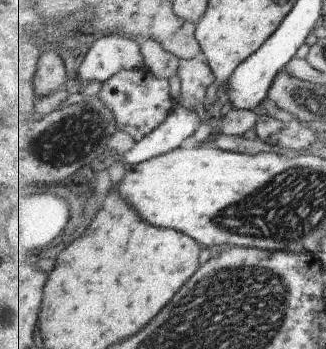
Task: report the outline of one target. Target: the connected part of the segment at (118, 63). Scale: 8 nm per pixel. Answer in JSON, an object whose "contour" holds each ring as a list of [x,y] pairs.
{"contour":[[[112,34],[93,43],[77,71],[77,80],[97,81],[103,85],[118,73],[145,67],[142,46],[130,36]]]}

